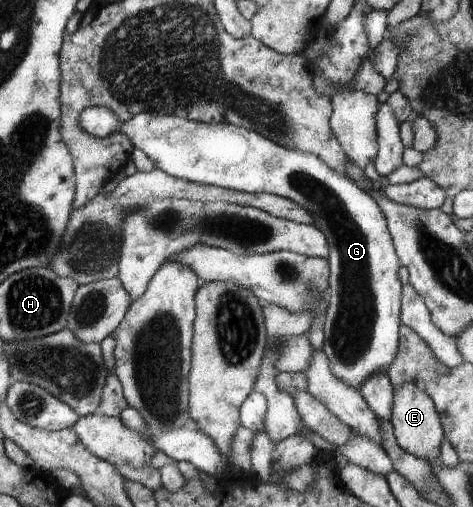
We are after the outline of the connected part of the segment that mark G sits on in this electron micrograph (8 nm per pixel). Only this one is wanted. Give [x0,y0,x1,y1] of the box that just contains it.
[80,107,403,390]

